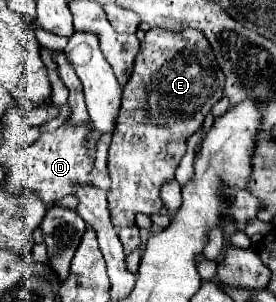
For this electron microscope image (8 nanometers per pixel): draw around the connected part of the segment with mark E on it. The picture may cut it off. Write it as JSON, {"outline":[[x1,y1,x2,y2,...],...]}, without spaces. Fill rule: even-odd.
{"outline":[[152,28,146,32,142,40,142,48,134,62,134,72,124,86,122,96,122,110,118,114,114,138,108,152,108,172,112,178,112,186,108,192,108,208,112,216,112,224,116,228,132,226,134,214,154,214,160,212,160,184,174,178,174,172,186,152,186,138,192,136,198,126,204,122,206,114,212,106,224,96,226,76,222,74,220,66,216,64,212,46,206,42,202,30,184,30,184,32,170,32]]}

